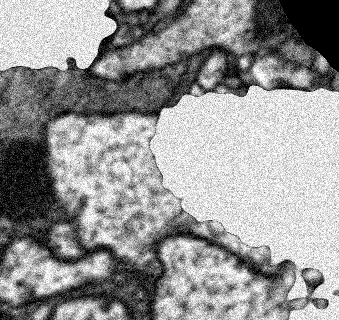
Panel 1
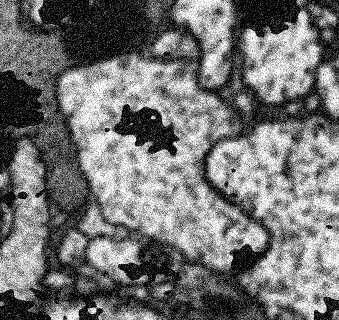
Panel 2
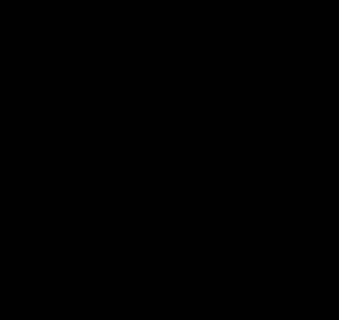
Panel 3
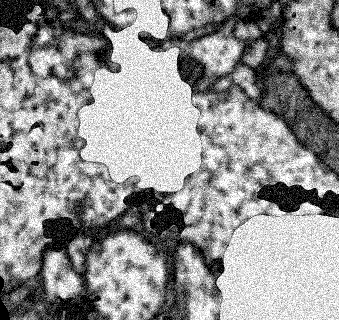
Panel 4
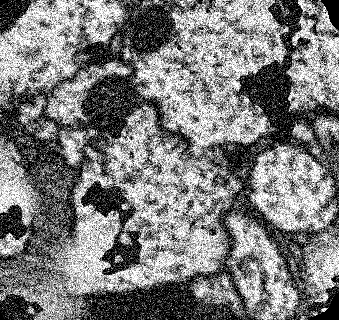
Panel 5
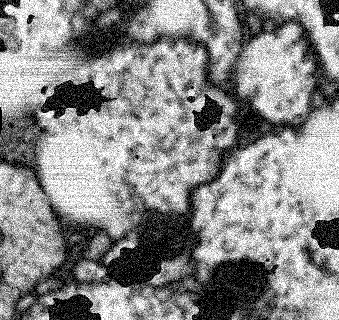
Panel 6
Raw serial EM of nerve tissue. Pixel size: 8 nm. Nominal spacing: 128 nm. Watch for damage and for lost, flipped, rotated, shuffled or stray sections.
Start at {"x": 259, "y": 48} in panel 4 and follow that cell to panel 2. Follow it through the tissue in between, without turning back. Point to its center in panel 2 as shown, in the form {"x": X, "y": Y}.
{"x": 70, "y": 253}

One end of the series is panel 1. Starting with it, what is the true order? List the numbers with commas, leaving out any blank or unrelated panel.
1, 2, 4, 5, 6

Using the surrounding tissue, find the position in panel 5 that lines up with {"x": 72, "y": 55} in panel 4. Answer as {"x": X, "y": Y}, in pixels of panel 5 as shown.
{"x": 174, "y": 0}

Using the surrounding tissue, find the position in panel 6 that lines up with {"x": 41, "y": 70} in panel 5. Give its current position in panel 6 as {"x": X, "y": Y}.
{"x": 129, "y": 302}

